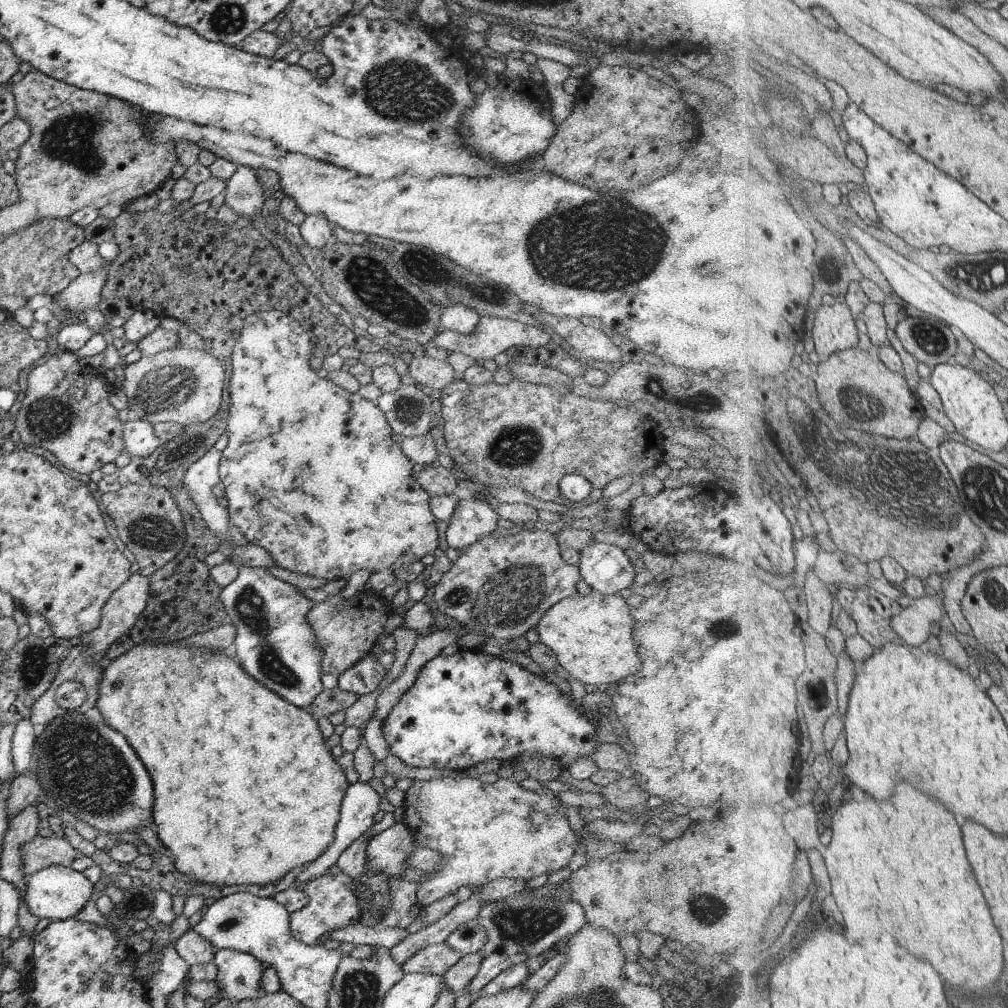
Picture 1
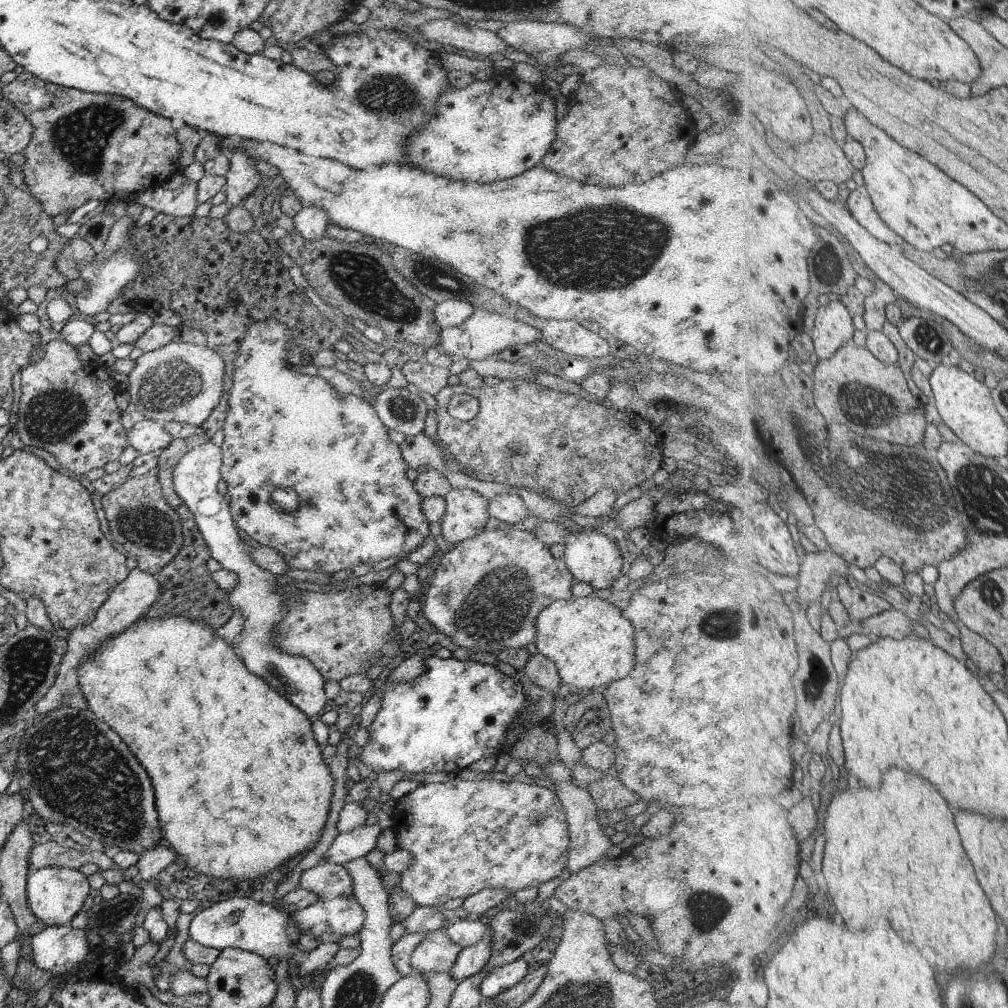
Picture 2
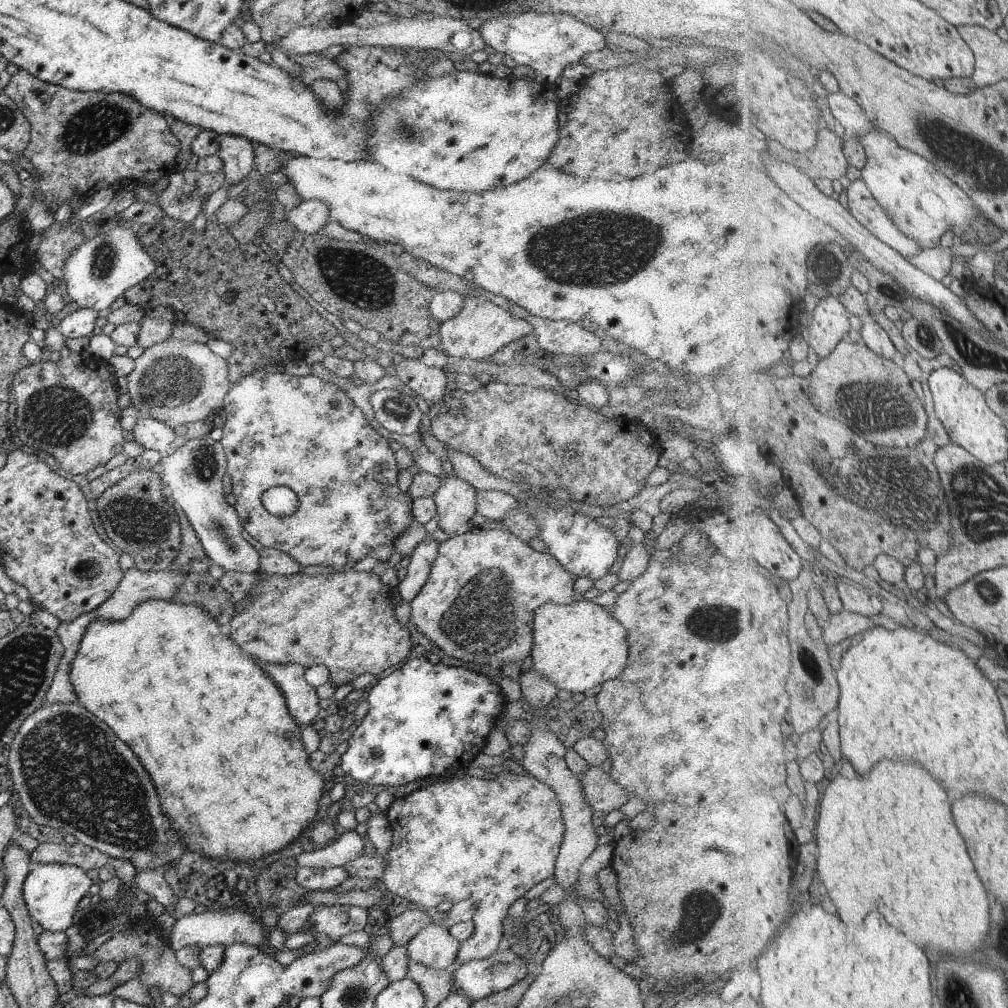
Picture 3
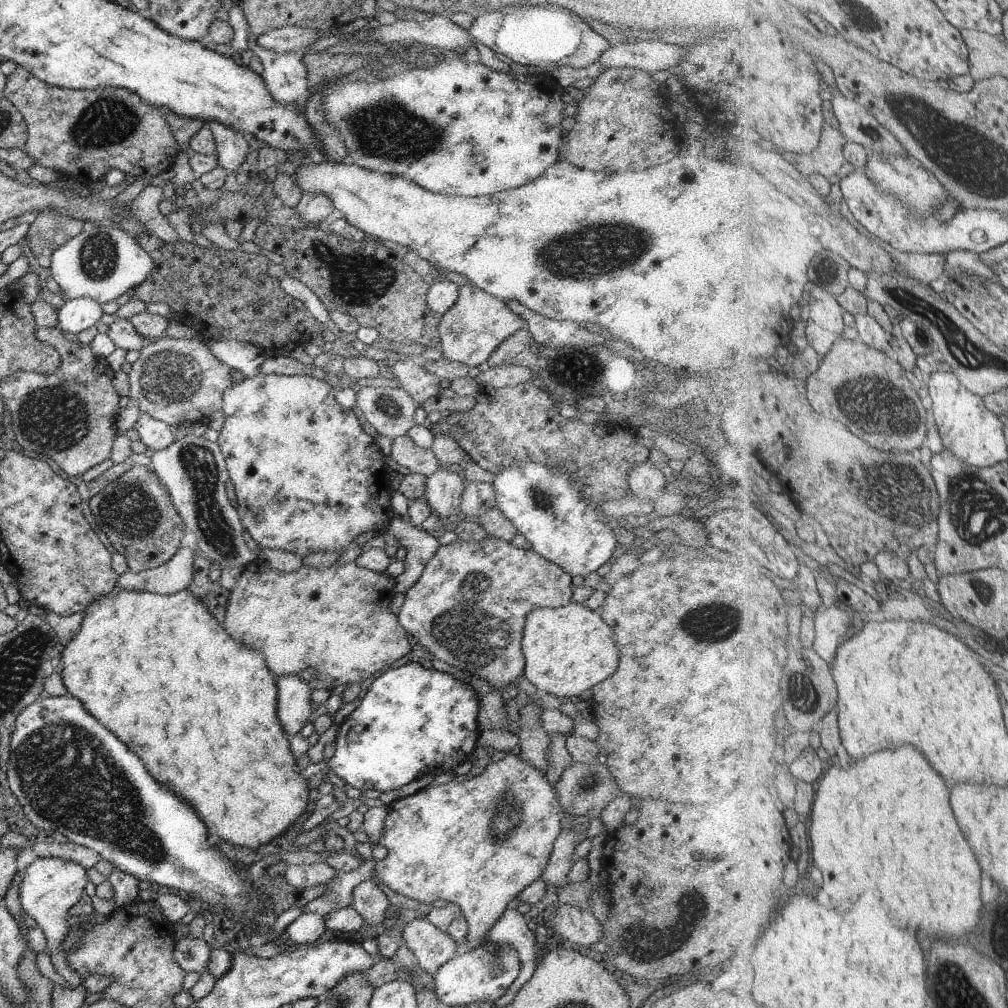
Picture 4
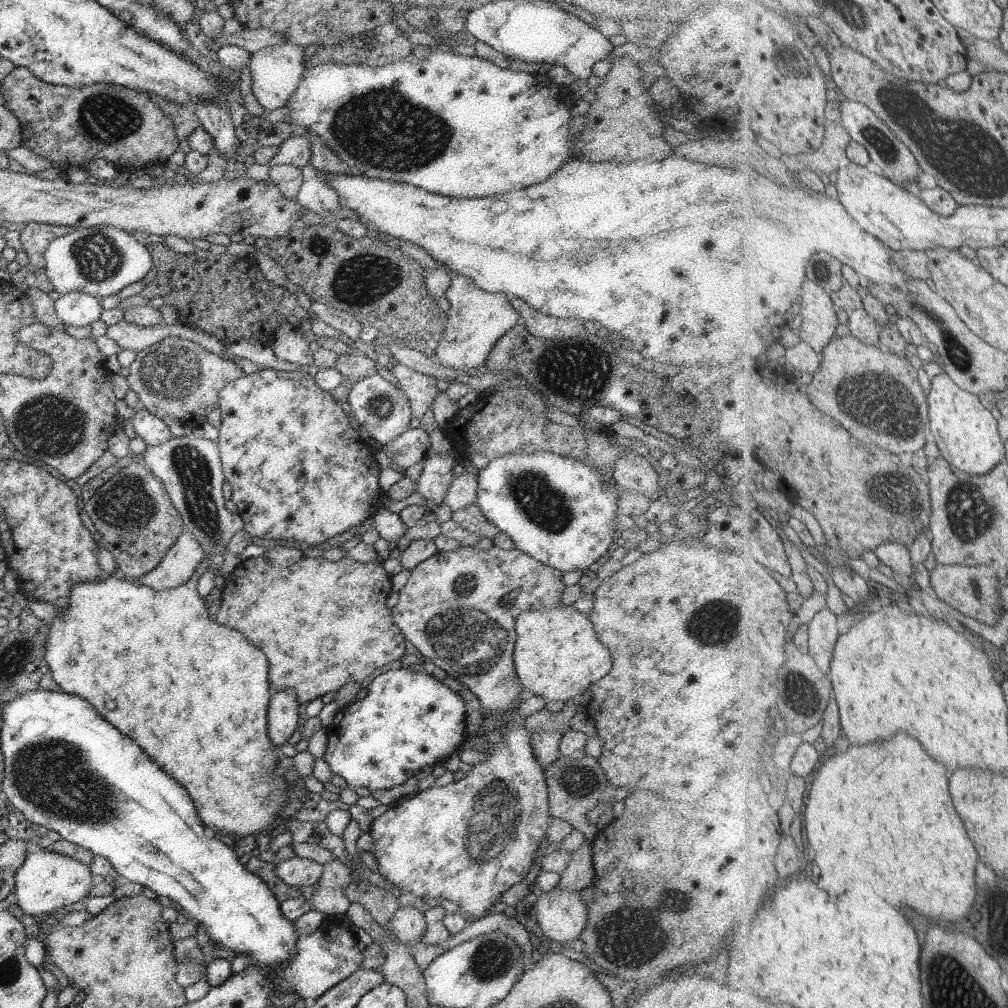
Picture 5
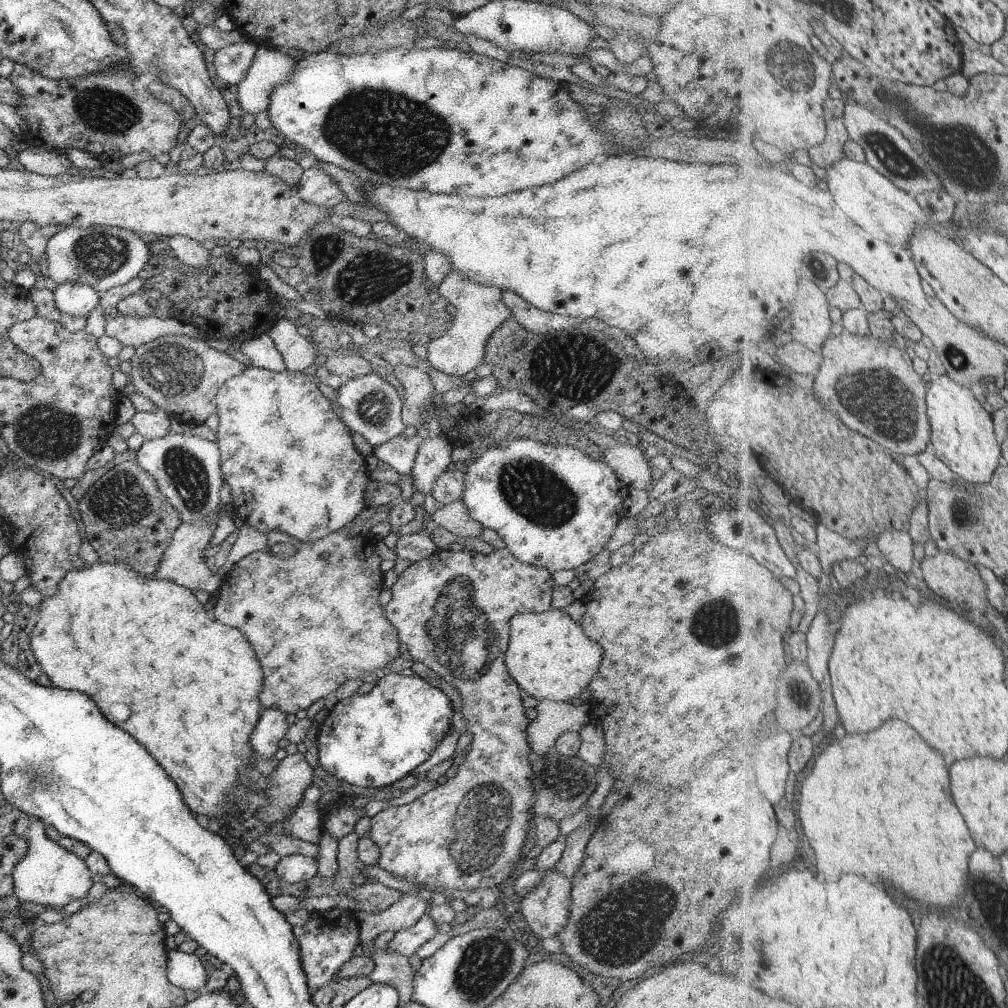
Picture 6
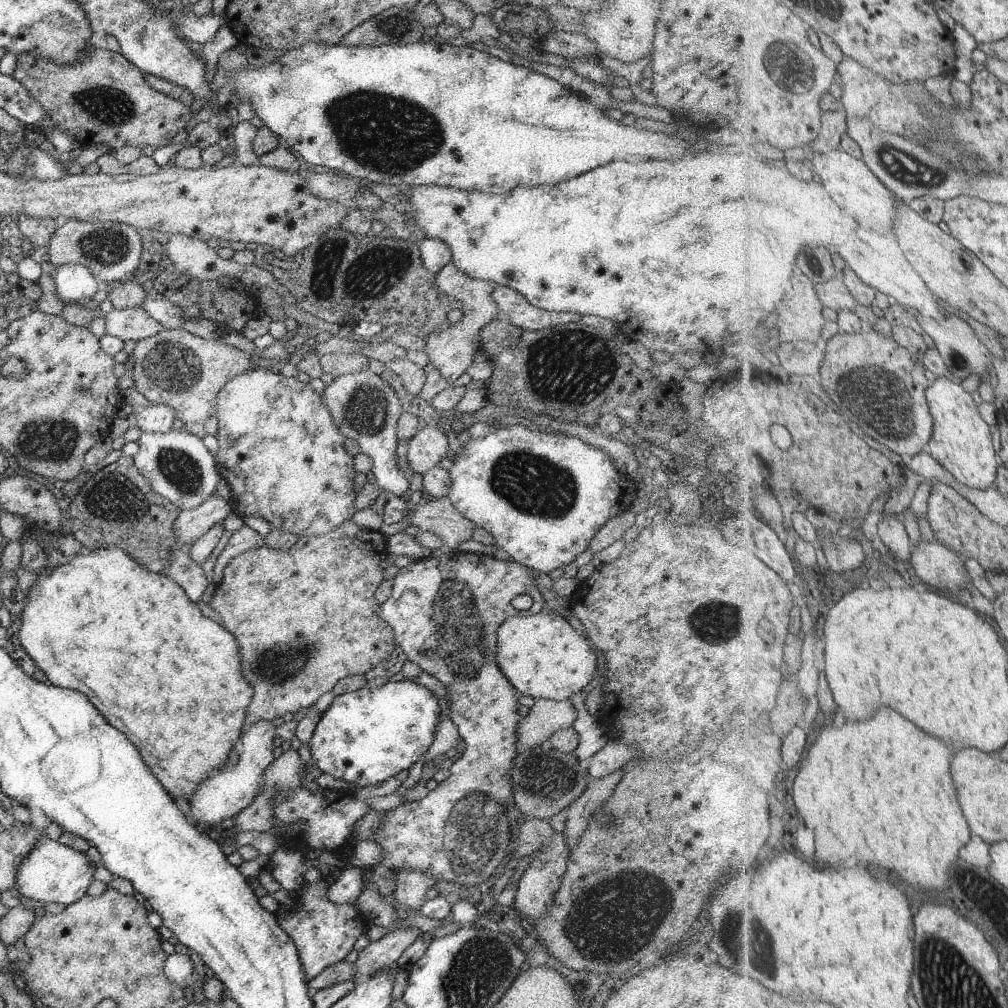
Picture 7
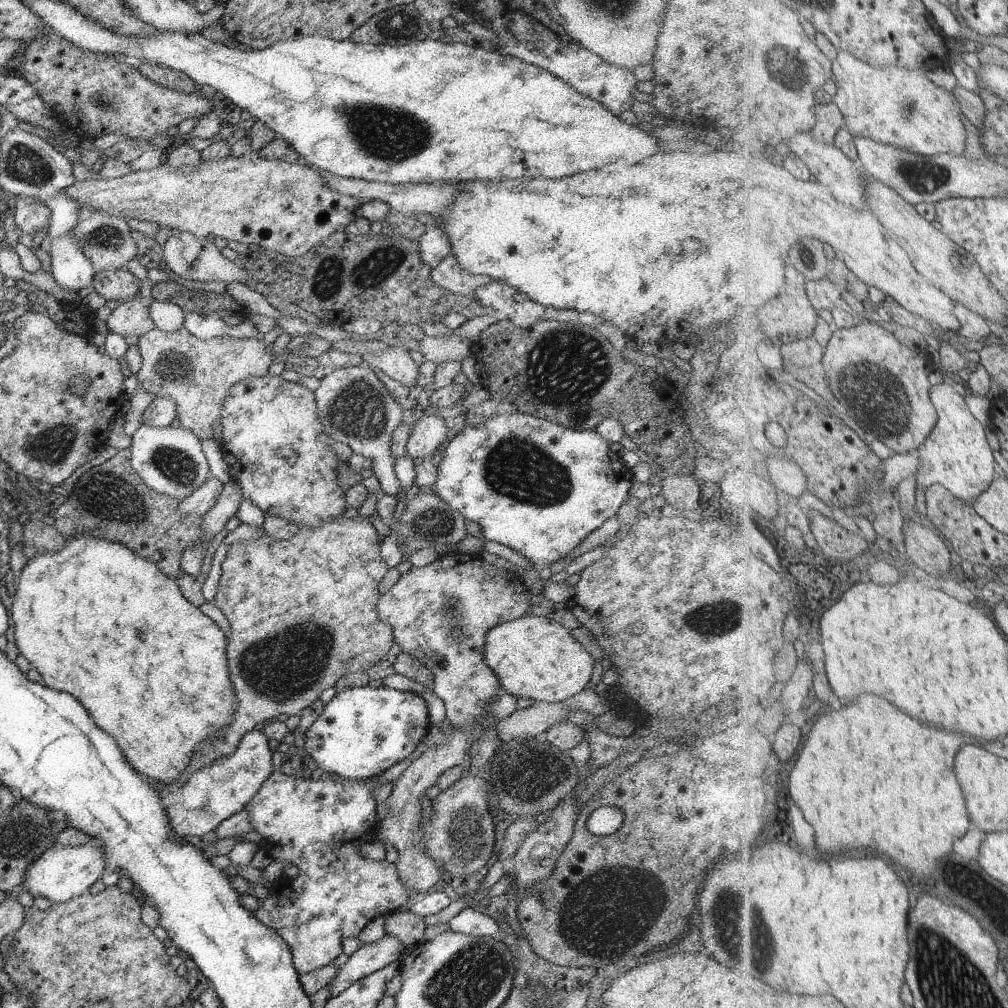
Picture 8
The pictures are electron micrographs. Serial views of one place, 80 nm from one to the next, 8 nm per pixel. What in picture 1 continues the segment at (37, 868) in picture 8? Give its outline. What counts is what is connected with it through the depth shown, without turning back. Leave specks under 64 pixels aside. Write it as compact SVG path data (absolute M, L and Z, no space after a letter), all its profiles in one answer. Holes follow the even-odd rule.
M61 865L50 866L29 875L24 884L22 903L29 913L38 919L62 921L75 916L90 899L93 885L82 872Z

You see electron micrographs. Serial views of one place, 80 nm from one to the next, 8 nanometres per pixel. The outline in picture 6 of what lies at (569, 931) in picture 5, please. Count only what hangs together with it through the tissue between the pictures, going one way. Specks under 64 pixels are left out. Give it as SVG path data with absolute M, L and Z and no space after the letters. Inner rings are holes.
M547 870L544 880L534 890L519 899L520 912L529 926L531 937L539 940L553 938L566 926L570 915L571 887L567 878L552 870Z

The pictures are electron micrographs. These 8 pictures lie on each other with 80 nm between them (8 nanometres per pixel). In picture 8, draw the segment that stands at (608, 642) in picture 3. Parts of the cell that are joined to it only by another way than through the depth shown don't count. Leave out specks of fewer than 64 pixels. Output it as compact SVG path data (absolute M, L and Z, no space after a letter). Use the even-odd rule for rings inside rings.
M524 616L491 628L485 634L483 662L509 696L545 704L563 702L586 688L593 663L587 650L547 616Z

